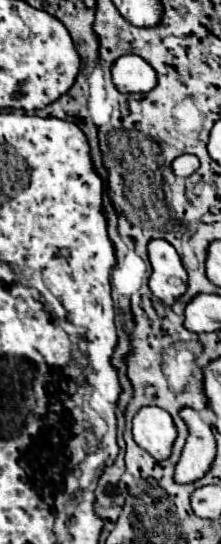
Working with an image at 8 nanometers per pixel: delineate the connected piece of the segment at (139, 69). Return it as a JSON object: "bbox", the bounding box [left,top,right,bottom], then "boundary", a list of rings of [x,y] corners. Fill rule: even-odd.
{"bbox":[112,55,156,93],"boundary":[[[122,55],[112,67],[112,81],[120,93],[148,93],[156,87],[156,71],[138,55]]]}

